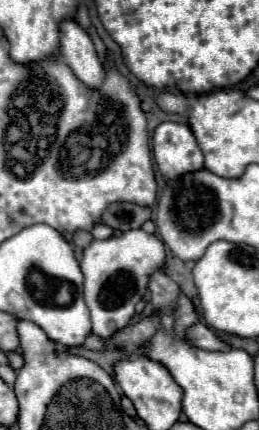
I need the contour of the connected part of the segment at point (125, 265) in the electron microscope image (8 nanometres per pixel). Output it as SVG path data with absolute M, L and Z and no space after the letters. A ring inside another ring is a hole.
M143 228L115 232L107 240L93 238L93 242L87 248L83 248L83 258L81 258L81 270L85 274L85 302L91 312L93 332L103 338L109 338L115 330L123 328L133 318L135 304L147 292L149 274L165 270L165 264L167 264L165 244L155 234L149 234ZM117 272L129 272L131 282L113 280ZM109 282L115 284L111 286Z

